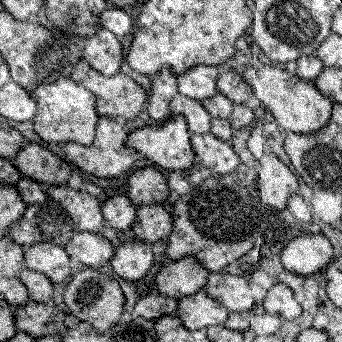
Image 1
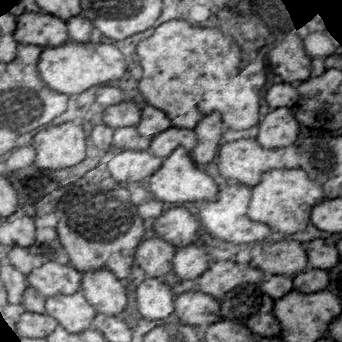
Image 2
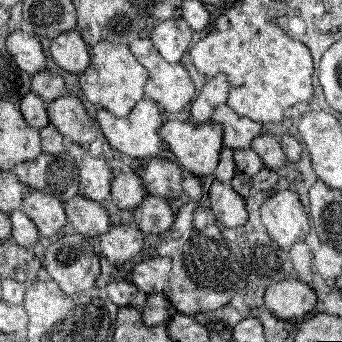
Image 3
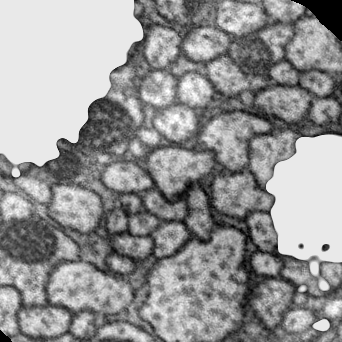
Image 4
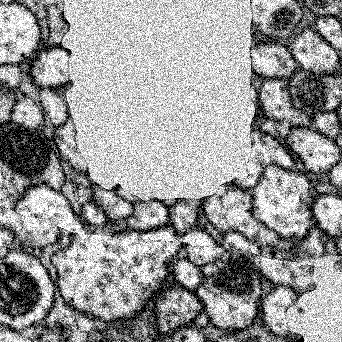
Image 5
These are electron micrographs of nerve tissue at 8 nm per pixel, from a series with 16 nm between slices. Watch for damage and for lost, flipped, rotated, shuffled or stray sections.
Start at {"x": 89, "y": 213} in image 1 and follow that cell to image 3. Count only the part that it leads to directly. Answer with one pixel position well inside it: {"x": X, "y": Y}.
{"x": 94, "y": 176}

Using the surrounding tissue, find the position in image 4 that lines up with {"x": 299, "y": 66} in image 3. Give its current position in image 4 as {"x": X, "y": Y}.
{"x": 170, "y": 328}

